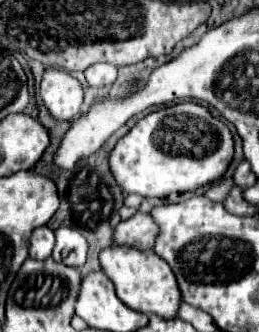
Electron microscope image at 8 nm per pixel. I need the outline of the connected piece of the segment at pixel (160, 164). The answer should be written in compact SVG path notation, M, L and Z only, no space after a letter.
M181 102L141 118L111 150L109 170L125 194L139 194L143 198L167 198L169 194L195 190L223 176L231 158L233 158L233 138L227 126L221 120L213 118L207 108L195 102Z

